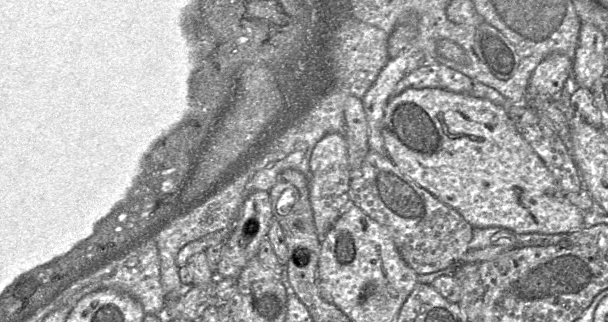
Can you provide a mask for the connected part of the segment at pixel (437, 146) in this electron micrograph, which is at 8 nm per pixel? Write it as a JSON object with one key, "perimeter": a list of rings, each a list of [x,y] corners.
{"perimeter":[[[408,88],[395,96],[386,106],[382,121],[384,152],[399,170],[438,200],[455,209],[473,228],[501,227],[516,233],[568,234],[584,225],[584,212],[573,205],[559,187],[543,160],[523,138],[509,117],[507,107],[487,99],[454,93],[439,88]]]}

